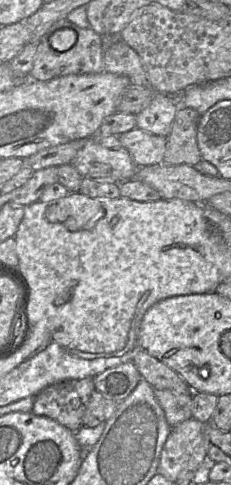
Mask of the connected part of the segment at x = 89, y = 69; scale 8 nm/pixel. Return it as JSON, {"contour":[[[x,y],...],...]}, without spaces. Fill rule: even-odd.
{"contour":[[[66,18],[55,22],[40,39],[34,64],[29,72],[28,78],[38,81],[49,81],[56,77],[70,74],[98,74],[104,71],[103,55],[105,50],[105,38],[93,31],[92,28],[81,28]],[[70,28],[77,33],[76,43],[67,51],[59,52],[54,50],[49,44],[50,35],[59,29]]]}

